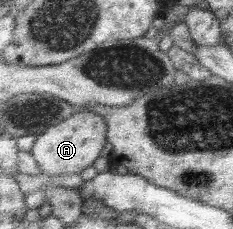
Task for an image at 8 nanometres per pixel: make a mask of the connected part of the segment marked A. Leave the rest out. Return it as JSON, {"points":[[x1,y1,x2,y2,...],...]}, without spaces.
{"points":[[74,111,72,115,56,126,46,128,39,134,32,148,32,155,36,158,41,170,47,176,72,176,81,174,85,168,93,166,99,154,108,143,107,121,100,114,89,111]]}

